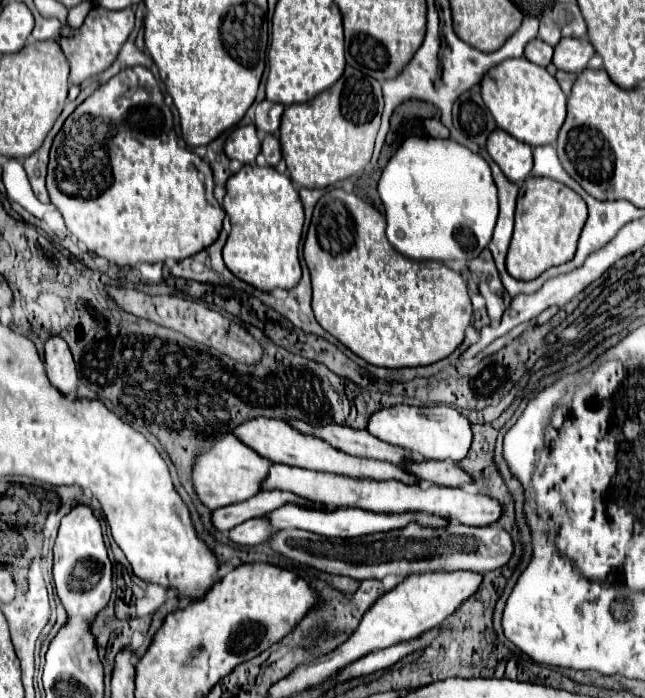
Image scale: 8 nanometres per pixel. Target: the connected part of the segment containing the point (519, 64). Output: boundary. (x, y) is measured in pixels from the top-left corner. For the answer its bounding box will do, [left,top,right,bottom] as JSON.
[481,58,565,144]

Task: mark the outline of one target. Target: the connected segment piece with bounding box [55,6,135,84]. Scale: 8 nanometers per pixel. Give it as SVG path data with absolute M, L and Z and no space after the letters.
M99 6L91 8L91 12L87 14L87 18L85 18L85 22L79 30L63 26L61 32L55 36L55 40L69 60L73 84L83 84L85 80L89 80L89 78L101 74L103 70L107 70L113 64L113 60L117 58L123 42L129 38L134 26L135 13L131 8L111 12L111 10L105 10L105 8L99 8Z

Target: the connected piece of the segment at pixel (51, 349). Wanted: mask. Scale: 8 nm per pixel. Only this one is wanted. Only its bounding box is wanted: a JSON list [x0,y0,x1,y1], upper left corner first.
[45,336,77,396]

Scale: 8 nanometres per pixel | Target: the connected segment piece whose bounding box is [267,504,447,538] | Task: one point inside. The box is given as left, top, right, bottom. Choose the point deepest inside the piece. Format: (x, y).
(344, 522)

